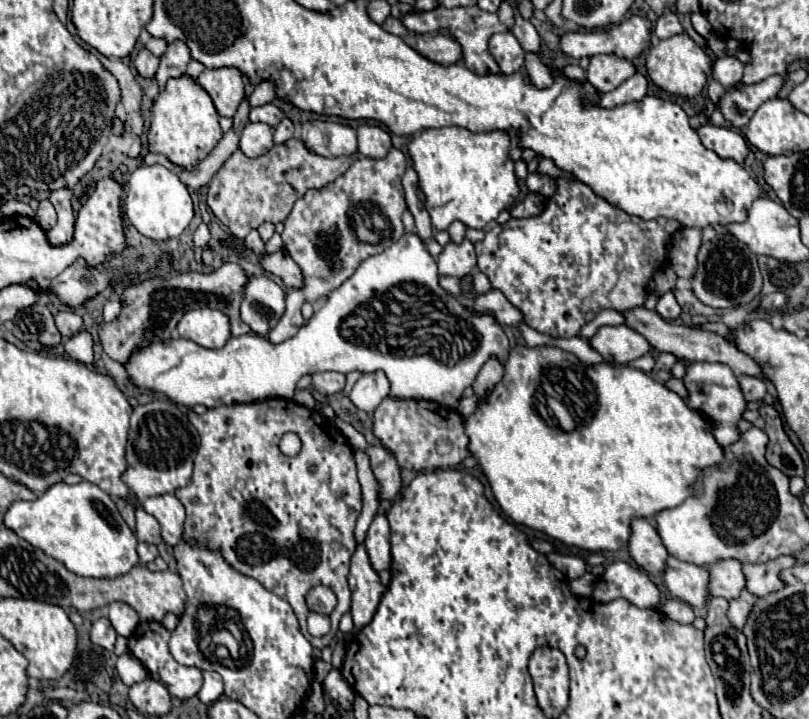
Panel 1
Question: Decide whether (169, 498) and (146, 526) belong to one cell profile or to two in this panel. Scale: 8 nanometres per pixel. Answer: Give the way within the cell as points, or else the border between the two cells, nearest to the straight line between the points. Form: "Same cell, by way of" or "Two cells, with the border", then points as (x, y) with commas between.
Two cells, with the border (141, 506), (150, 516), (153, 516), (155, 517), (155, 519), (157, 519), (158, 524), (161, 528), (161, 535), (163, 536), (164, 543)

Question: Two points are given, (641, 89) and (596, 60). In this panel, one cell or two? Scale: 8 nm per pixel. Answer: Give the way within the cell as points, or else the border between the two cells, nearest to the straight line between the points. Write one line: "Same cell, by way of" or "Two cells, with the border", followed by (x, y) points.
Two cells, with the border (597, 95), (613, 91), (623, 81), (633, 77), (636, 72)

